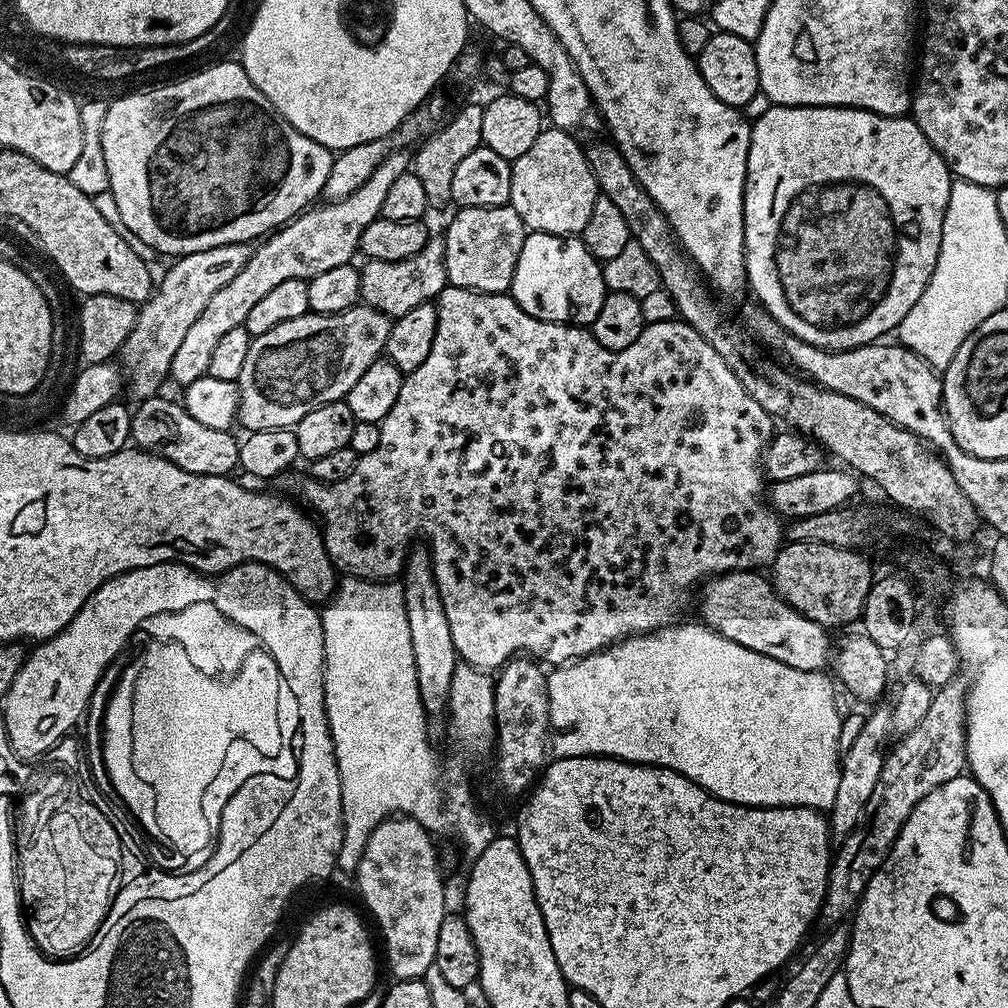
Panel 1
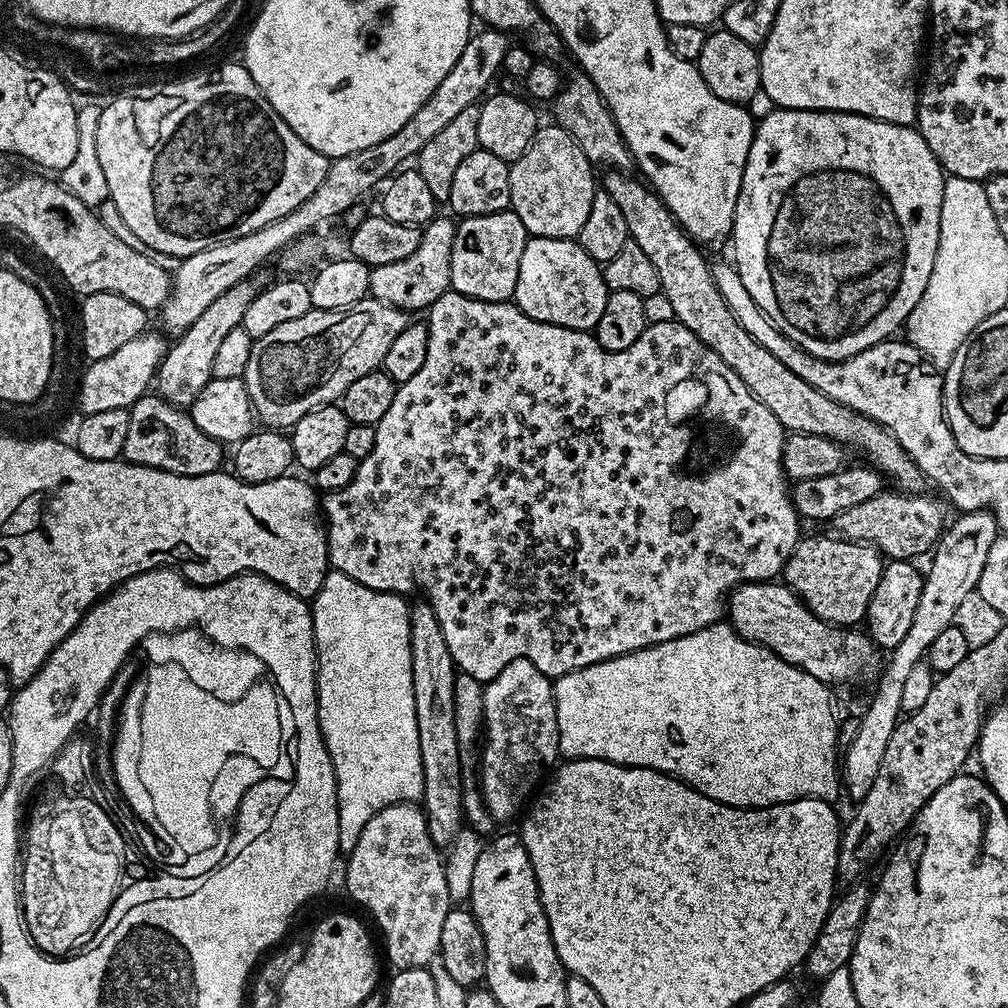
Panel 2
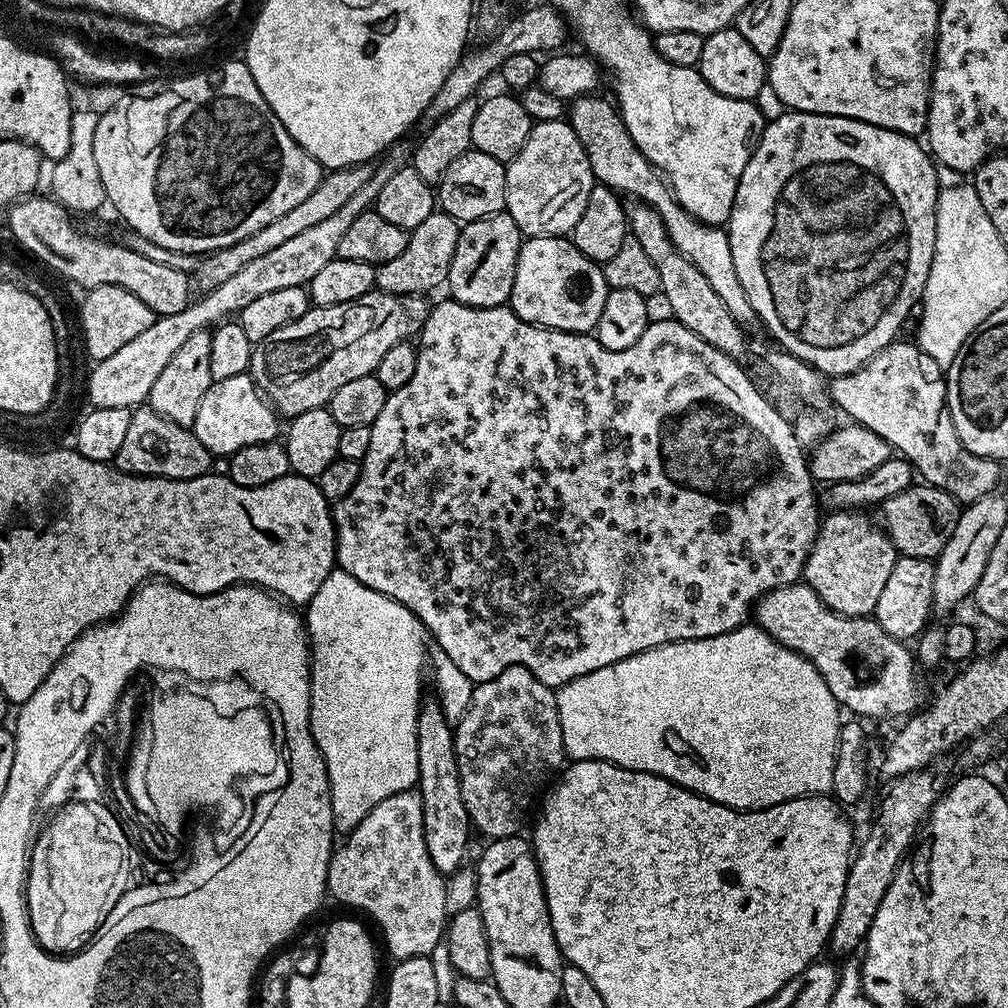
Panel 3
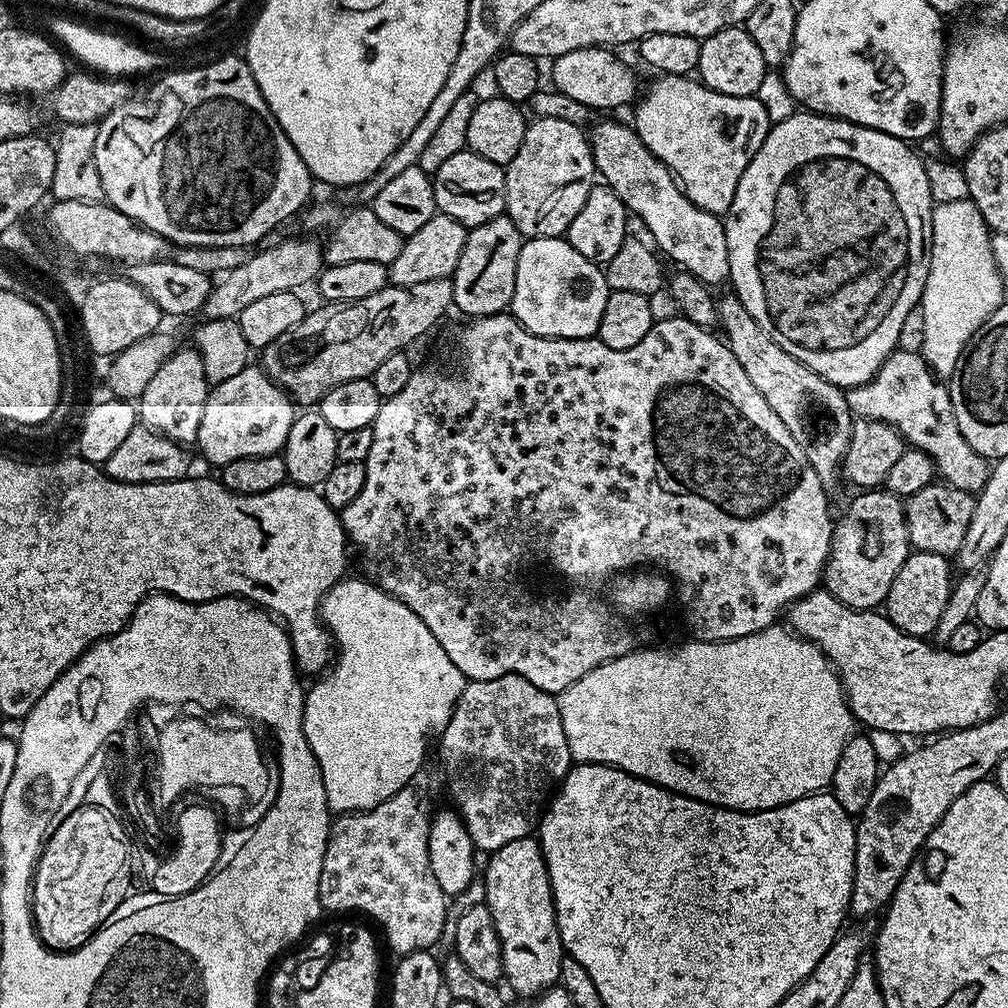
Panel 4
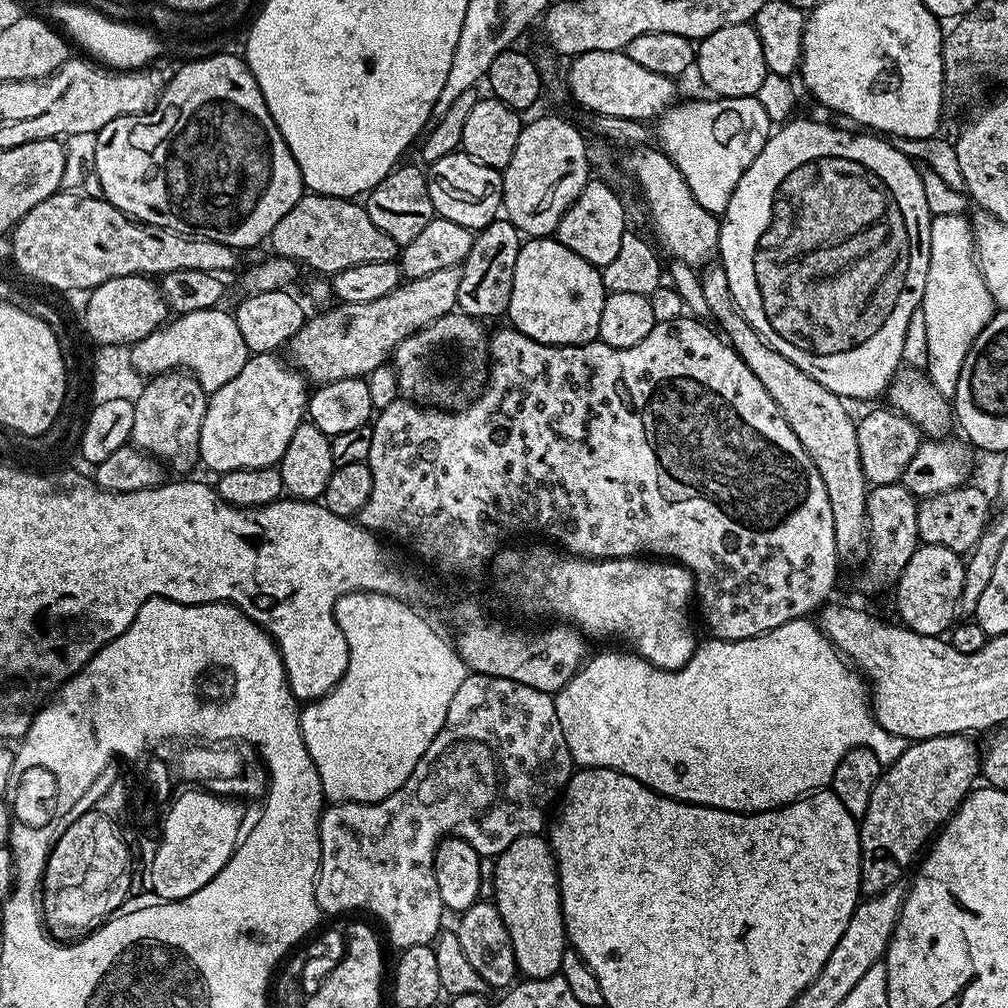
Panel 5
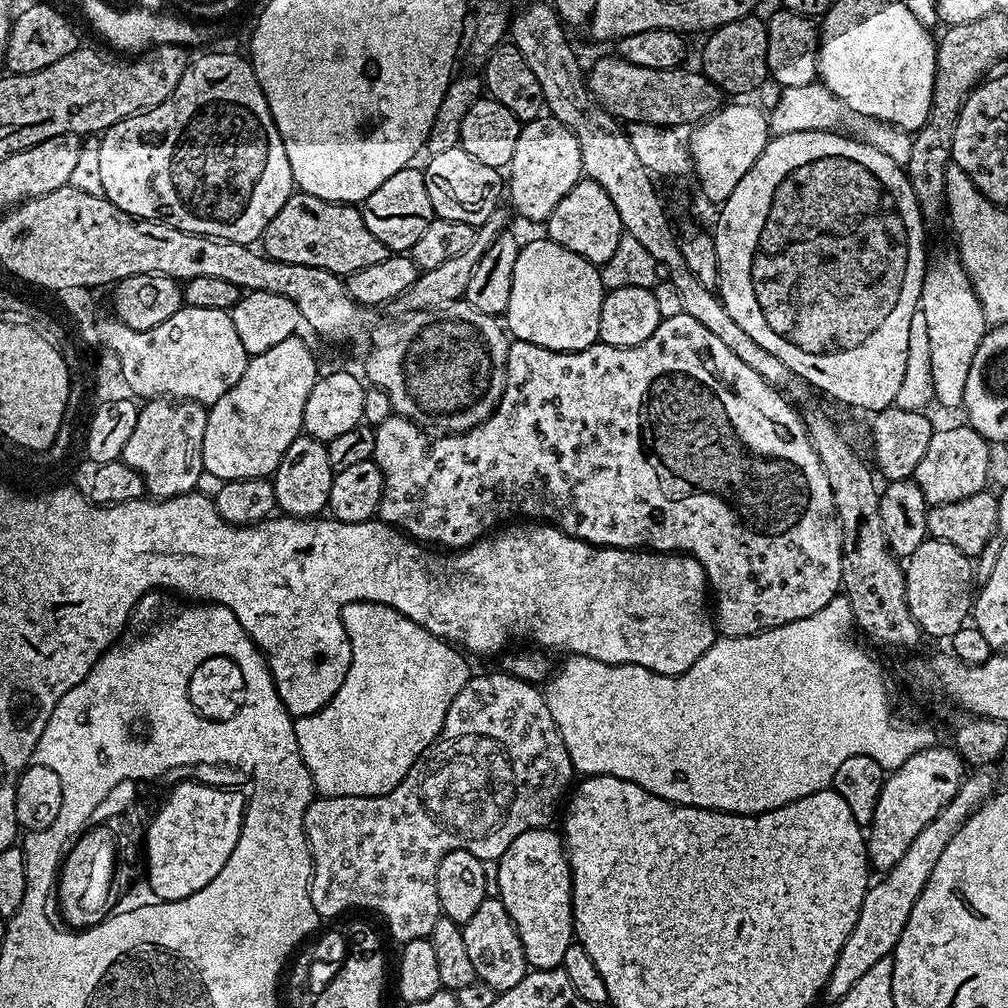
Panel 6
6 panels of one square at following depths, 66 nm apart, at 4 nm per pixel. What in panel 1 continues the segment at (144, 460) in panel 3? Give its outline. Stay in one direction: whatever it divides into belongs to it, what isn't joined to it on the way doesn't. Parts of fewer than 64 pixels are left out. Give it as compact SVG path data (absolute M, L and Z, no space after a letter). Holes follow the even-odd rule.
M164 394L148 397L139 401L132 412L131 443L144 452L152 452L156 456L174 462L182 470L190 474L203 476L231 477L240 467L240 440L232 437L229 430L213 430L210 426L202 426L202 422L190 418L183 403L167 400Z

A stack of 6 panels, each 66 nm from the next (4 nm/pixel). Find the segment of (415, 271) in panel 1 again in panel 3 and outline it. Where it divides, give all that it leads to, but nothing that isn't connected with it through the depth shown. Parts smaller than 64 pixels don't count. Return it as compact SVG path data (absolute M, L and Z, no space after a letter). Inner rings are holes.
M433 210L430 218L426 218L426 222L422 222L422 226L411 229L406 250L402 250L402 254L398 254L398 258L390 258L390 262L376 268L376 288L381 292L399 296L418 296L428 294L431 288L436 288L439 284L441 287L448 279L450 262L454 258L454 246L458 246L460 229L461 225L453 216L446 214L443 210Z

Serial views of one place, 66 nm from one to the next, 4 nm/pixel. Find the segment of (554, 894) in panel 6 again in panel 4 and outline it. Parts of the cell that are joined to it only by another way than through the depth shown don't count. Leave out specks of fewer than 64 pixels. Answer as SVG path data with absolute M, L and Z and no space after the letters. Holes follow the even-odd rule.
M535 835L523 836L518 838L514 842L506 842L501 844L499 848L495 849L491 853L492 857L488 860L488 865L483 865L482 868L482 880L484 876L484 896L482 896L483 903L487 904L490 914L494 918L494 926L498 930L498 938L502 942L502 966L504 967L503 979L508 980L508 984L517 993L515 994L520 998L531 998L539 996L540 993L548 991L553 987L560 979L560 967L565 958L565 950L560 941L560 935L558 934L558 926L556 925L556 911L554 910L554 902L552 901L552 887L550 886L550 878L548 877L548 871L546 870L546 862L544 861L544 855L540 849L540 841Z

